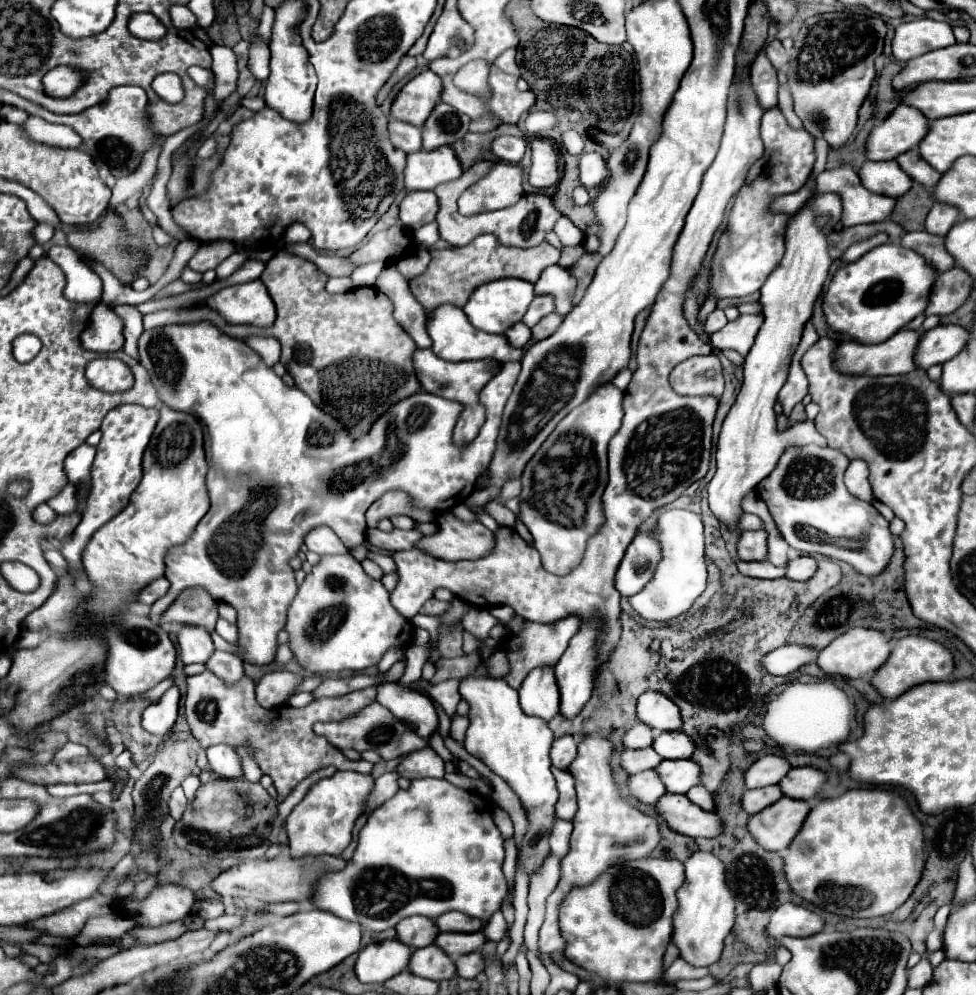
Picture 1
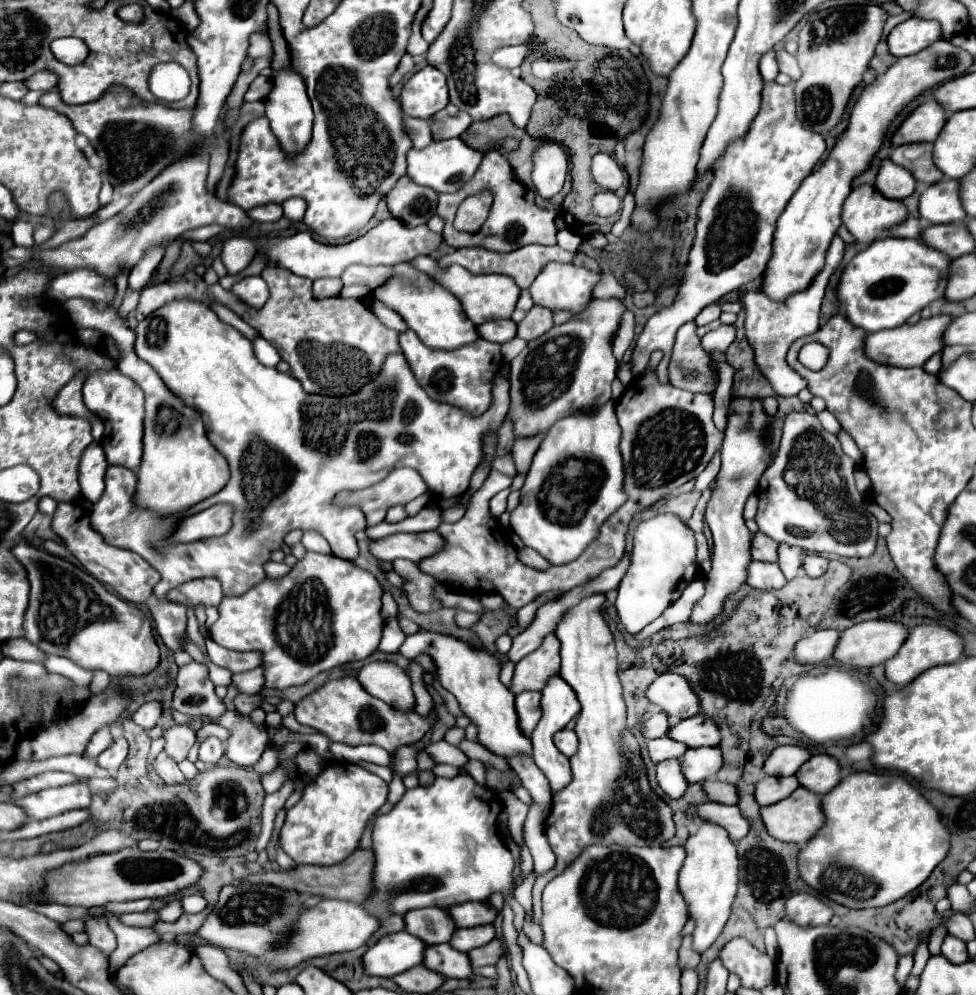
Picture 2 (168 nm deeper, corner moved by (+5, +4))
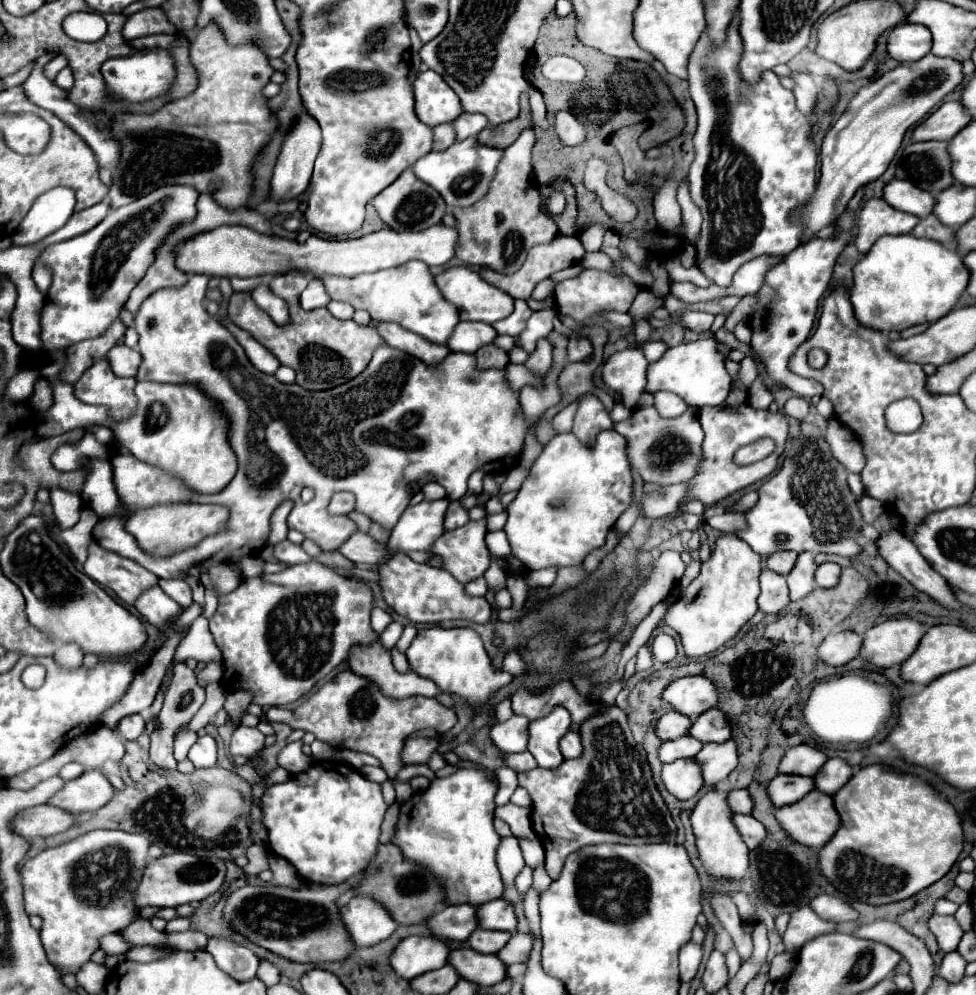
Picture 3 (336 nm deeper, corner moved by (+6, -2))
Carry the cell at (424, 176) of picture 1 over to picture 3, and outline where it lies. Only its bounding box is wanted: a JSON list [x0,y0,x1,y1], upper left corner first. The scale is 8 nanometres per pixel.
[412,137,504,207]

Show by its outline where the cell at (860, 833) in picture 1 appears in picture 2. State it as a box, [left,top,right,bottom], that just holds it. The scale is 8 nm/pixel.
[797,773,949,909]

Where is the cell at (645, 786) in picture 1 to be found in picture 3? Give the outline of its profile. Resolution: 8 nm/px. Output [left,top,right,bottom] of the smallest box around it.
[662,757,704,801]

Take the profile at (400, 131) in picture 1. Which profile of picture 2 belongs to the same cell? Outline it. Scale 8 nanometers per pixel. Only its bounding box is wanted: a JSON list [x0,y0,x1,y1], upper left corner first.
[403,117,433,149]

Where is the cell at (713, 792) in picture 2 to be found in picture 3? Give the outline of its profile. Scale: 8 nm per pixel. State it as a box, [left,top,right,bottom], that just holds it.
[728,789,754,815]

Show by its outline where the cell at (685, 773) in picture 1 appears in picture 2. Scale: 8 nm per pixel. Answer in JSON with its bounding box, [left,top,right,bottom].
[681,747,721,783]

